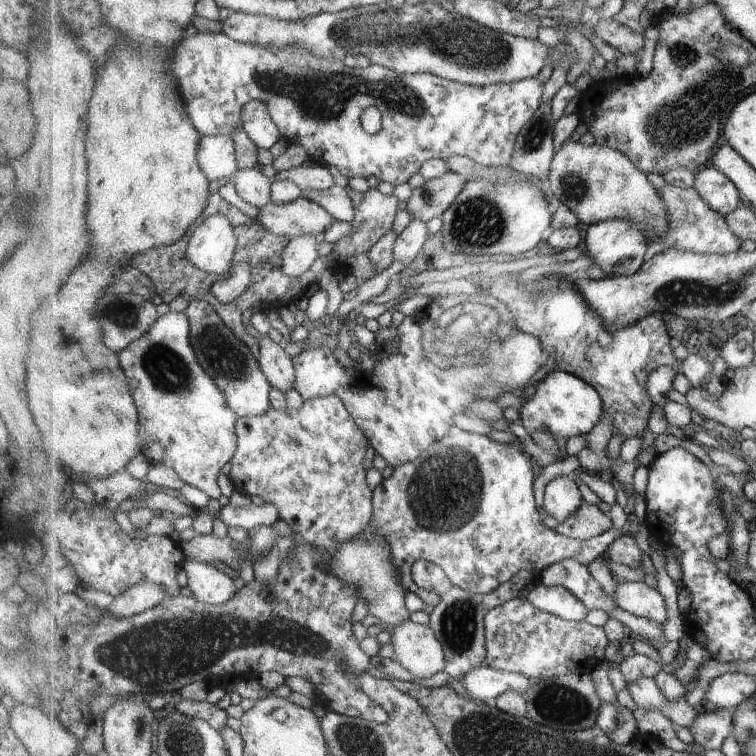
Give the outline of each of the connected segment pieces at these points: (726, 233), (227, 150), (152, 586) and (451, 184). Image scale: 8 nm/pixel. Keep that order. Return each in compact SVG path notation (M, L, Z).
M667 183L663 188L659 188L658 190L659 194L661 194L661 198L663 198L663 202L667 204L669 226L667 226L667 234L663 234L663 236L653 236L653 238L651 238L648 252L645 254L648 260L669 249L709 254L740 252L743 240L729 228L725 216L713 210L709 204L703 200L703 197L695 187L679 188L678 186Z
M204 135L197 156L210 181L233 179L239 170L235 164L235 144L229 135Z
M145 580L117 595L115 602L107 610L117 618L129 618L161 604L166 599L165 586L155 584L153 580Z
M447 172L441 178L425 180L424 184L413 190L406 202L406 210L413 219L429 222L442 216L465 188L469 180L461 173Z

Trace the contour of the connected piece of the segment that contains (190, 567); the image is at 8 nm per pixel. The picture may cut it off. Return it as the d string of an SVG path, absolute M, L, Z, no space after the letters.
M186 559L182 570L187 575L187 585L192 594L204 603L225 604L237 592L233 578L217 566Z

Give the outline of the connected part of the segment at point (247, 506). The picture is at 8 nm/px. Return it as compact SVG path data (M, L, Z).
M247 500L224 501L221 507L221 517L227 526L238 526L251 530L257 526L273 526L281 514L275 504L266 502L255 506Z

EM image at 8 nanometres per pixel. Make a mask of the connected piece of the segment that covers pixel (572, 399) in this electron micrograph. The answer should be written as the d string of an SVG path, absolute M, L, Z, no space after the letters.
M561 369L541 375L530 391L530 398L520 408L522 426L528 434L547 432L562 444L572 436L591 433L604 415L600 392L579 376Z

